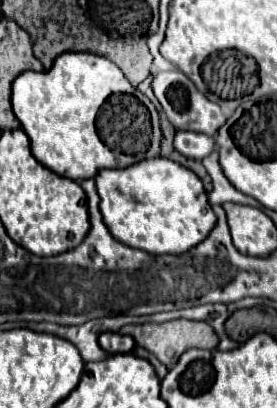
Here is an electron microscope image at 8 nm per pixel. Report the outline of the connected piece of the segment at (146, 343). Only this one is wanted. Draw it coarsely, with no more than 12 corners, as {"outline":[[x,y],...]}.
{"outline":[[190,320],[124,326],[168,368],[190,348],[214,350],[218,336]]}

